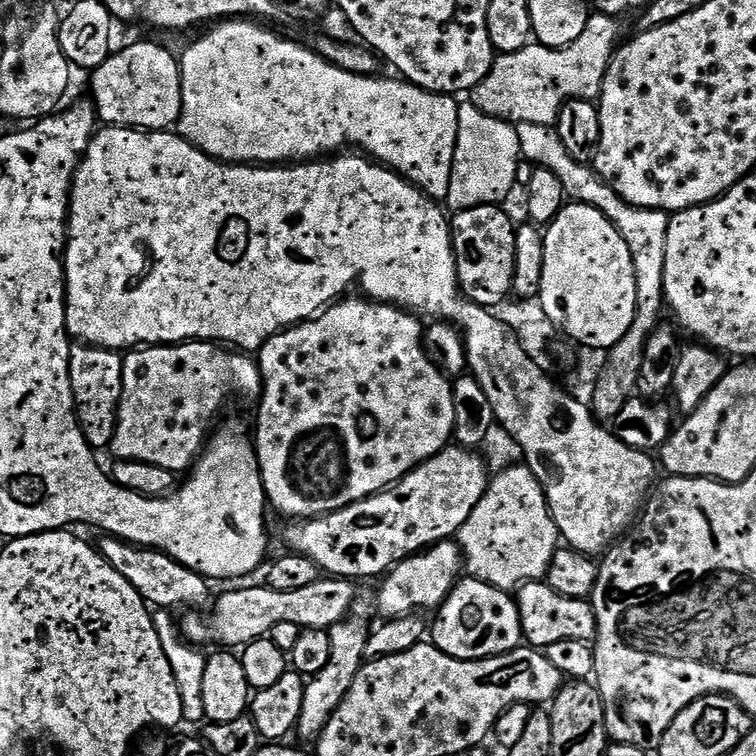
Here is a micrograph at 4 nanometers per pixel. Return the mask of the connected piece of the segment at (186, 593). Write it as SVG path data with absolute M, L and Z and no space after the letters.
M105 535L103 539L98 544L100 555L106 558L106 562L110 562L110 566L114 566L114 570L118 570L118 574L122 574L122 578L126 578L126 582L130 582L130 586L134 586L134 590L138 590L144 603L153 609L177 610L185 604L185 609L200 610L209 603L209 581L192 568L182 566L170 558L167 552L141 548L126 540L117 540L115 536Z

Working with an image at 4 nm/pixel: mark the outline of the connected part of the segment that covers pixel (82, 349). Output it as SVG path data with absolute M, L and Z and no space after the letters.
M72 344L70 382L76 403L76 420L86 442L94 450L107 449L116 433L116 419L122 398L124 356L111 348L93 348L91 344Z

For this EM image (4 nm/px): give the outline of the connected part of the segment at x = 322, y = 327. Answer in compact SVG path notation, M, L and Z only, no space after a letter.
M341 298L328 305L319 316L311 320L303 320L292 328L274 334L258 349L260 377L264 383L260 390L256 408L256 432L254 431L254 447L256 457L262 470L264 495L267 503L272 504L284 516L292 516L293 521L311 520L325 516L327 512L337 512L359 500L365 500L383 492L398 483L407 472L425 464L431 456L438 454L443 448L449 447L453 439L454 402L452 401L452 380L439 372L434 362L424 349L425 325L419 324L413 313L398 308L394 304L382 304L367 298L348 300Z

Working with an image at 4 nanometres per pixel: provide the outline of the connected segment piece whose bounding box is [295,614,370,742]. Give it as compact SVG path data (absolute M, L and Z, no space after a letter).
M349 615L335 624L333 628L328 629L330 634L330 662L326 662L326 667L323 670L318 670L318 674L311 677L304 685L302 714L296 723L295 735L301 736L308 742L315 741L326 726L326 722L330 722L334 710L342 703L358 674L358 670L366 662L364 655L366 654L370 624L356 615Z

